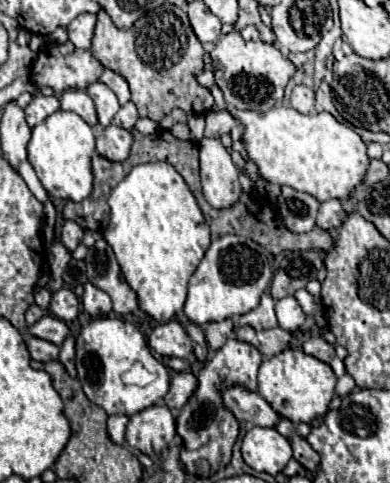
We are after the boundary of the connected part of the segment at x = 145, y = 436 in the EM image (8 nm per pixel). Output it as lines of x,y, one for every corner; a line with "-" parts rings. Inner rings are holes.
162,403
132,415
126,427
126,443
154,461
160,459
162,449
174,439
174,435
174,417

